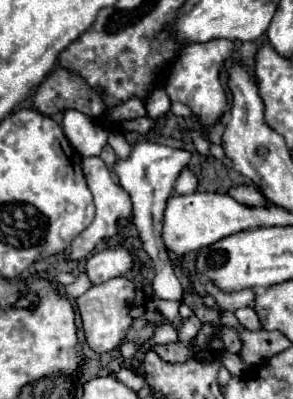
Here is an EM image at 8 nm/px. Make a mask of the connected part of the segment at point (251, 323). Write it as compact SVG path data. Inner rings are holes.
M241 308L241 310L237 310L237 312L235 312L235 316L237 316L237 320L241 322L241 326L243 326L243 328L247 328L247 330L251 330L251 332L261 330L259 316L257 316L257 312L255 312L255 310L251 310L251 308Z

